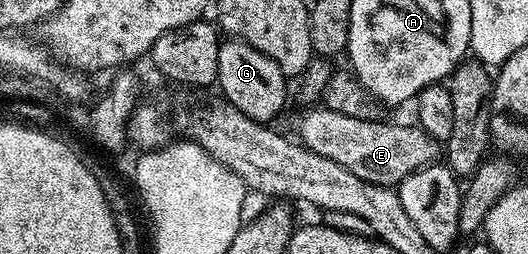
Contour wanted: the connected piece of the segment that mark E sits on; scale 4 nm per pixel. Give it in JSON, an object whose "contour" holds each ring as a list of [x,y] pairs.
{"contour":[[[318,107],[299,120],[298,139],[303,147],[321,154],[321,158],[333,158],[337,166],[345,166],[345,170],[357,174],[357,178],[365,182],[398,186],[409,174],[440,159],[440,141],[414,123],[383,124],[379,120],[349,118],[349,114],[337,114],[337,110]]]}

